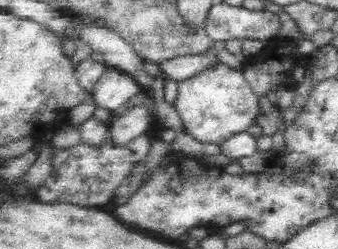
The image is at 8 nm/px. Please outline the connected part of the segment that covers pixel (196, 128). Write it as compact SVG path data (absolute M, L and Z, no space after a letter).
M223 63L206 73L178 83L178 95L174 104L186 132L199 142L221 142L235 132L254 130L255 116L260 105L242 70L232 69Z

